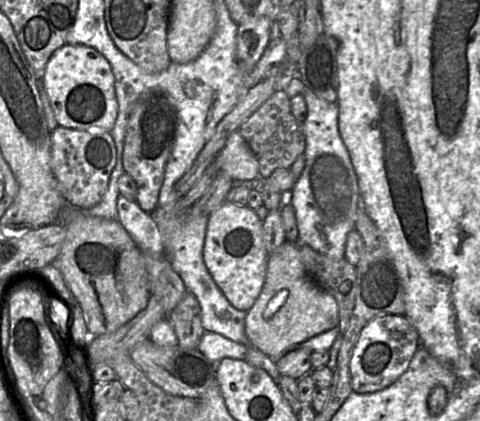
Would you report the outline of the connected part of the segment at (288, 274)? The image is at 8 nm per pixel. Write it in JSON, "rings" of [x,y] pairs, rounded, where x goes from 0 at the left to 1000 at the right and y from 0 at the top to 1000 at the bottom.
{"rings":[[[594,572],[560,606],[548,684],[510,755],[510,789],[523,817],[569,855],[619,819],[706,770],[698,708],[642,653],[621,584]]]}

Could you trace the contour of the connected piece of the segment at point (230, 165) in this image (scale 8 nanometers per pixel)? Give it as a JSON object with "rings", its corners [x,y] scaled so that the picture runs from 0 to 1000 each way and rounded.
{"rings":[[[496,311],[477,321],[446,392],[454,413],[469,413],[483,428],[527,428],[540,420],[535,375]]]}

